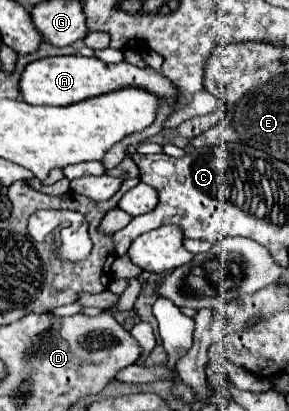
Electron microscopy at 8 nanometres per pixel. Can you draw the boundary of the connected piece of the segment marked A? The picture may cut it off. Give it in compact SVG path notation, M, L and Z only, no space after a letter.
M80 54L36 60L26 66L20 80L20 92L24 100L28 104L46 104L46 106L70 106L86 98L94 98L94 96L108 94L122 88L142 88L146 92L152 92L162 104L168 104L168 106L174 106L178 102L176 98L182 94L168 78L160 76L160 72L152 70L150 66L136 68L126 62L104 64L98 58L84 58Z

